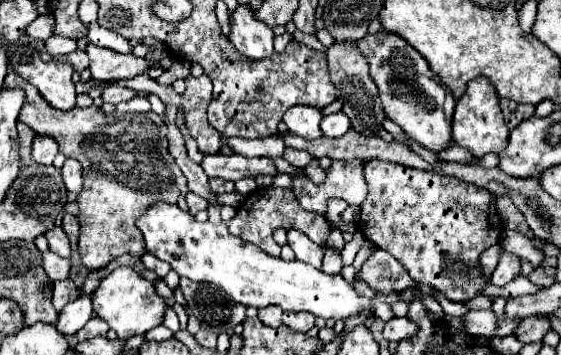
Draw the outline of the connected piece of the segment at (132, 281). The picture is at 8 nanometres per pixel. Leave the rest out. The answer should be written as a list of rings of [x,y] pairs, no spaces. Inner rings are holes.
[[[118,267],[106,279],[102,279],[100,287],[92,293],[92,305],[94,313],[118,333],[118,339],[144,335],[148,329],[162,325],[166,313],[166,301],[156,293],[154,283],[146,281],[130,267]]]

